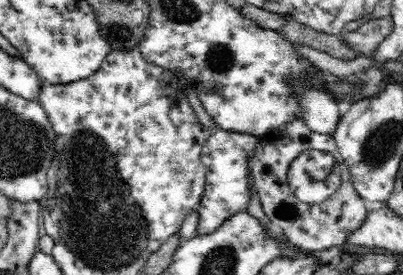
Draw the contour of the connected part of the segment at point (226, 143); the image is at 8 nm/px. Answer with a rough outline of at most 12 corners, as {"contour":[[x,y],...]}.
{"contour":[[217,129],[201,155],[198,234],[251,202],[258,138]]}

